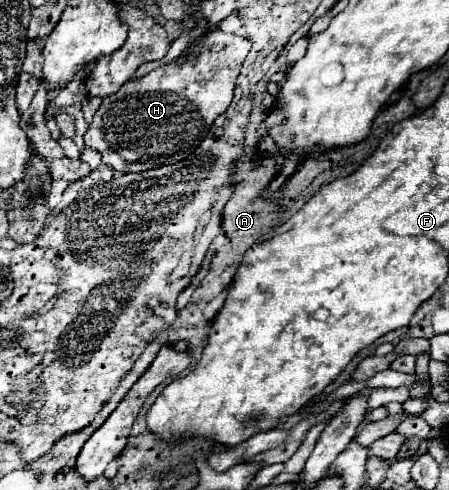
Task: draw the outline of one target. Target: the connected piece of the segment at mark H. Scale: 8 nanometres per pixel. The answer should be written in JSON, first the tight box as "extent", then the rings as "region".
{"extent":[85,29,251,173],"region":[[[219,29],[205,35],[203,43],[205,45],[199,47],[199,53],[195,53],[183,65],[161,65],[141,79],[127,81],[117,93],[103,99],[93,117],[93,123],[85,133],[85,145],[97,149],[103,155],[105,165],[123,173],[143,173],[161,165],[177,163],[199,147],[199,143],[207,137],[213,121],[231,105],[235,79],[251,49],[251,41],[237,35],[227,35]]]}

